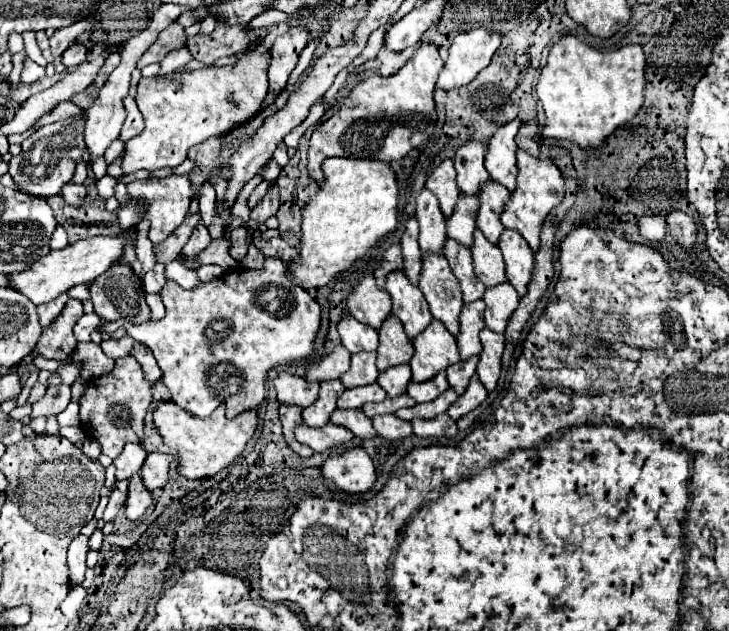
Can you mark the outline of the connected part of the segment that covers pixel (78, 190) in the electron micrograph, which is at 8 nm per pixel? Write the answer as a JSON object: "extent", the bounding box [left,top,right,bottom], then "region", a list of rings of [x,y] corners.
{"extent":[62,183,86,207],"region":[[[68,183],[64,189],[62,189],[62,197],[68,205],[74,205],[78,207],[84,197],[86,197],[86,187],[84,185],[76,185],[76,183]]]}

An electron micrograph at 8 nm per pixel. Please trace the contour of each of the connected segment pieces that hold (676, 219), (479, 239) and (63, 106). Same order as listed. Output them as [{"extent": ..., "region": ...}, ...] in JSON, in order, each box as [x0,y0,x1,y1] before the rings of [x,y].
[{"extent":[666,211,696,249],"region":[[[672,211],[666,221],[668,221],[668,231],[676,239],[676,243],[684,245],[686,249],[692,247],[692,243],[696,241],[696,223],[694,223],[694,219],[684,211]]]},{"extent":[470,229,506,287],"region":[[[474,229],[474,245],[470,247],[470,251],[472,251],[474,273],[486,287],[494,287],[506,281],[500,247],[484,239],[482,231],[478,229]]]},{"extent":[35,101,83,128],"region":[[[64,101],[59,103],[50,111],[50,113],[41,117],[36,123],[35,127],[40,128],[44,125],[54,123],[56,121],[65,120],[70,117],[78,117],[82,113],[83,109],[75,105],[71,101]]]}]

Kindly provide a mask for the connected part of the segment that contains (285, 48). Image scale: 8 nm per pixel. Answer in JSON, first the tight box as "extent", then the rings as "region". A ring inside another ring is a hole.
{"extent":[268,27,308,93],"region":[[[290,27],[284,35],[276,37],[272,45],[272,61],[268,69],[270,93],[286,87],[290,73],[294,71],[302,49],[308,45],[308,27]]]}

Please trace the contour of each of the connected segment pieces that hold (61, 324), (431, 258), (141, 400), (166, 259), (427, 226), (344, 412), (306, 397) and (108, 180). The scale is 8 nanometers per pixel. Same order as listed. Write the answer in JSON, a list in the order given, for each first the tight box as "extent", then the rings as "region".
[{"extent":[34,299,82,359],"region":[[[68,299],[66,307],[62,309],[62,315],[50,327],[42,329],[38,347],[34,351],[47,359],[66,359],[77,346],[73,327],[82,315],[82,301]]]},{"extent":[418,255,462,335],"region":[[[422,255],[422,271],[418,287],[422,289],[434,319],[442,321],[452,335],[458,335],[462,291],[444,255]]]},{"extent":[80,355,152,459],"region":[[[128,355],[116,361],[114,371],[102,377],[94,377],[86,383],[86,391],[80,397],[80,423],[88,437],[102,445],[102,455],[116,459],[126,443],[140,443],[144,433],[144,415],[152,401],[152,385],[144,379],[140,363]]]},{"extent":[154,213,200,265],"region":[[[196,213],[192,217],[186,217],[184,223],[166,241],[162,241],[160,245],[154,245],[156,263],[168,265],[170,261],[176,261],[178,259],[178,251],[182,251],[182,247],[186,245],[186,241],[192,235],[192,229],[196,227],[198,219],[200,219],[200,213]]]},{"extent":[416,187,446,253],"region":[[[426,187],[416,197],[416,219],[420,223],[420,249],[442,253],[446,241],[446,219],[438,207],[438,199]]]},{"extent":[330,409,378,439],"region":[[[334,409],[330,415],[330,421],[342,427],[348,427],[360,439],[370,439],[378,435],[372,427],[372,419],[366,417],[362,409]]]},{"extent":[274,371,318,407],"region":[[[280,371],[274,377],[274,387],[278,391],[278,401],[286,403],[286,405],[298,405],[298,407],[308,407],[316,401],[318,397],[318,383],[310,383],[308,379],[288,373],[288,371]]]},{"extent":[96,175,118,199],"region":[[[104,175],[102,179],[98,179],[98,181],[96,181],[96,189],[98,189],[100,197],[104,197],[104,199],[112,197],[116,183],[118,183],[118,181],[116,181],[114,177],[110,177],[110,175]]]}]

